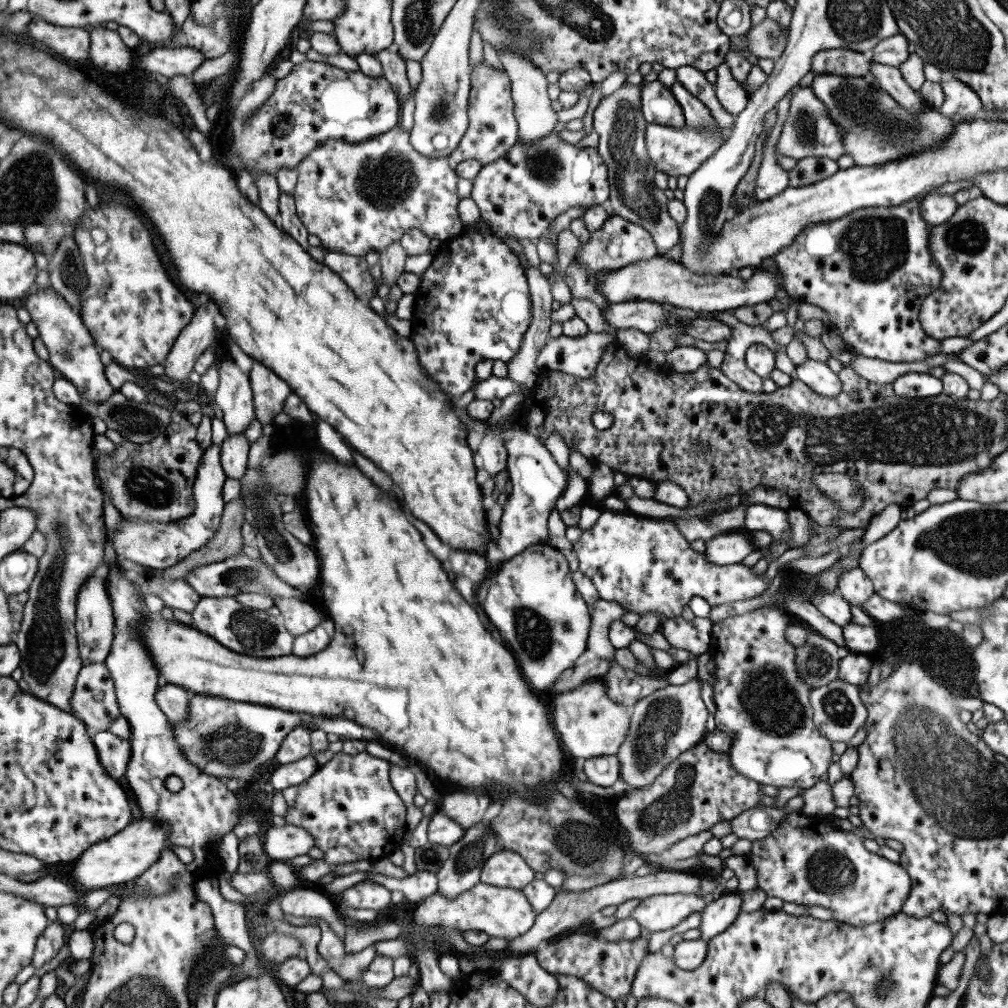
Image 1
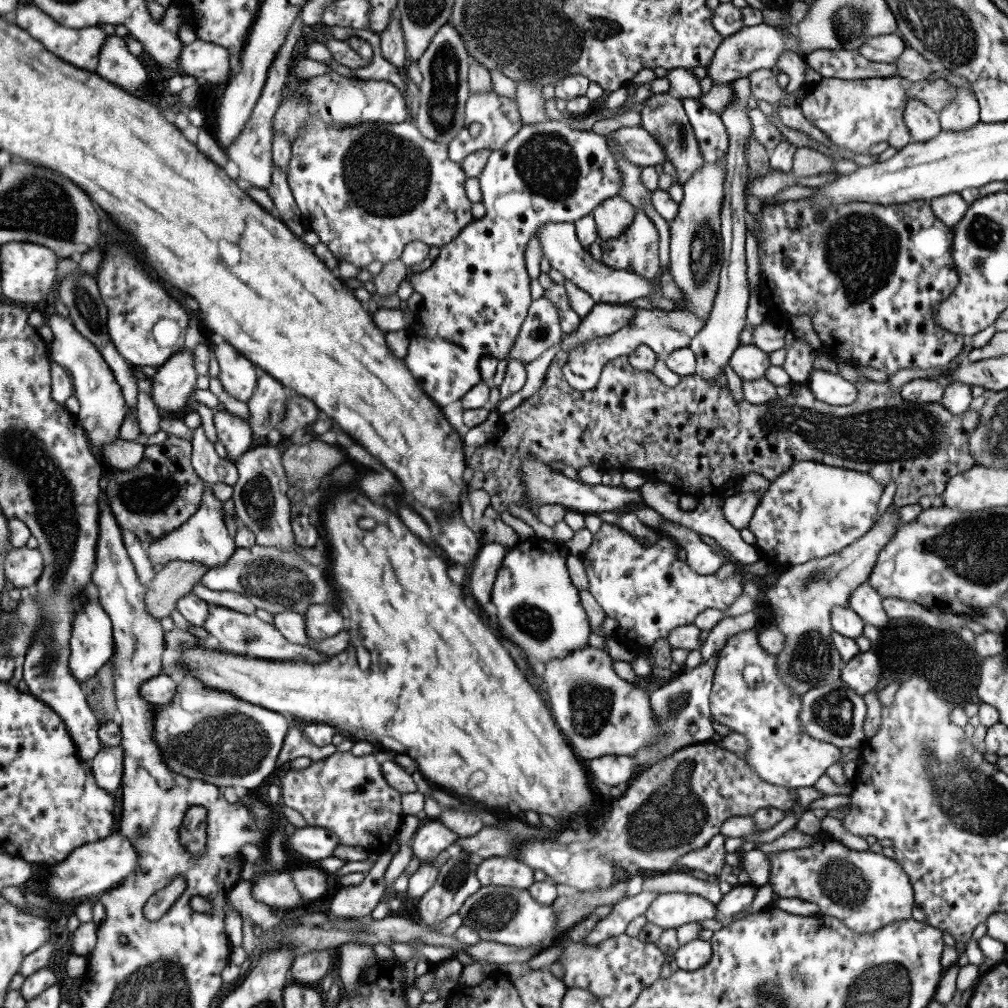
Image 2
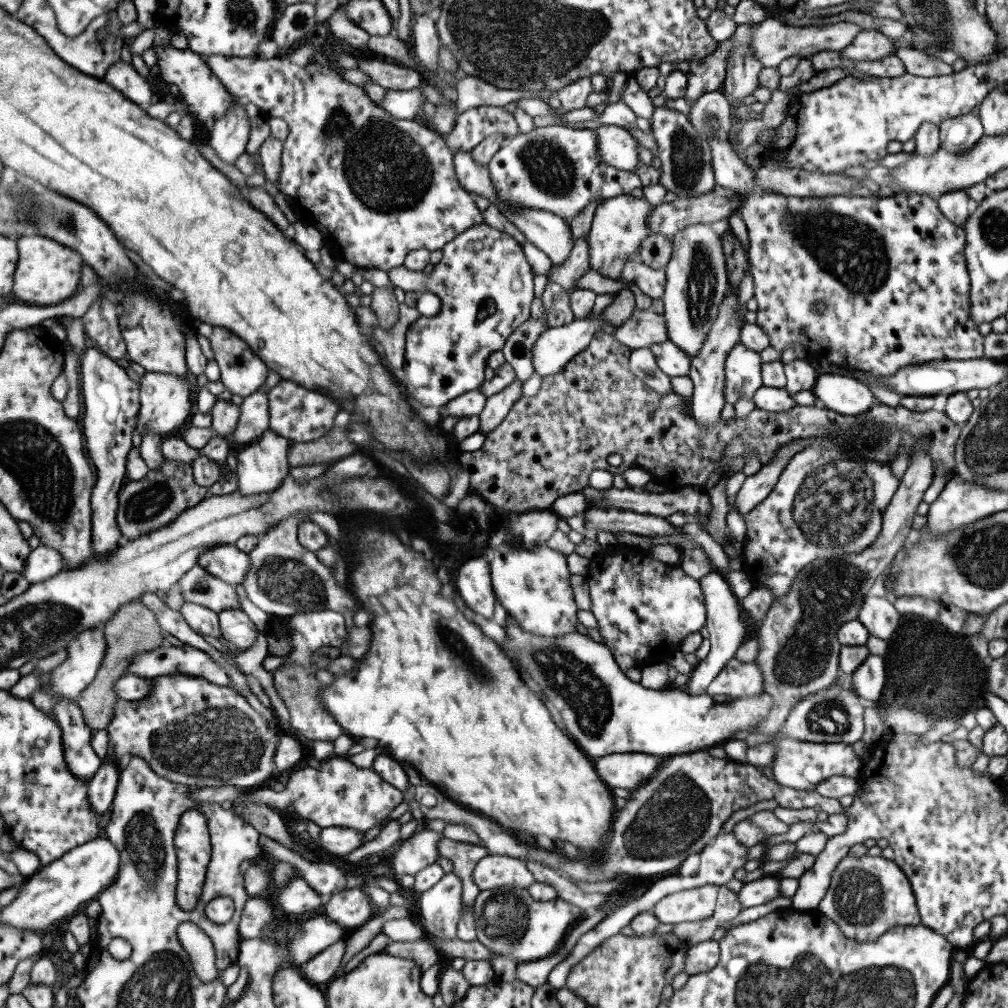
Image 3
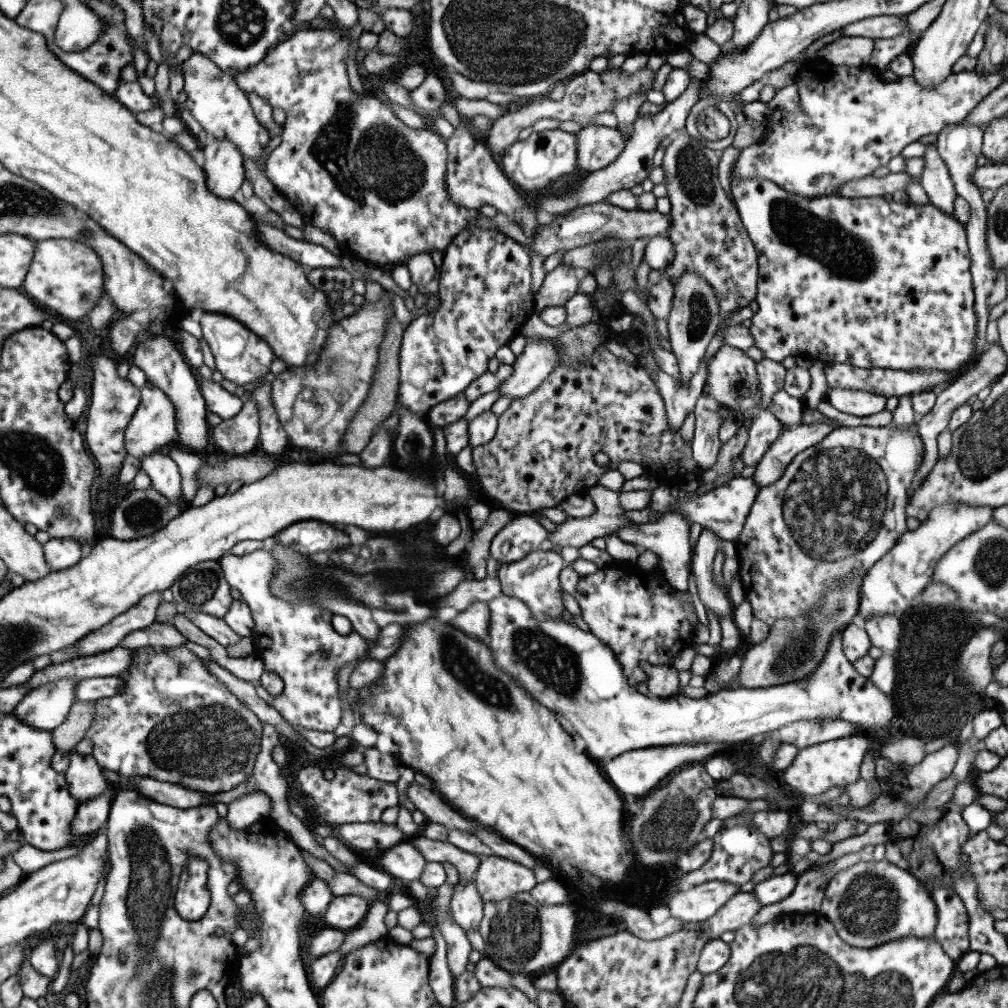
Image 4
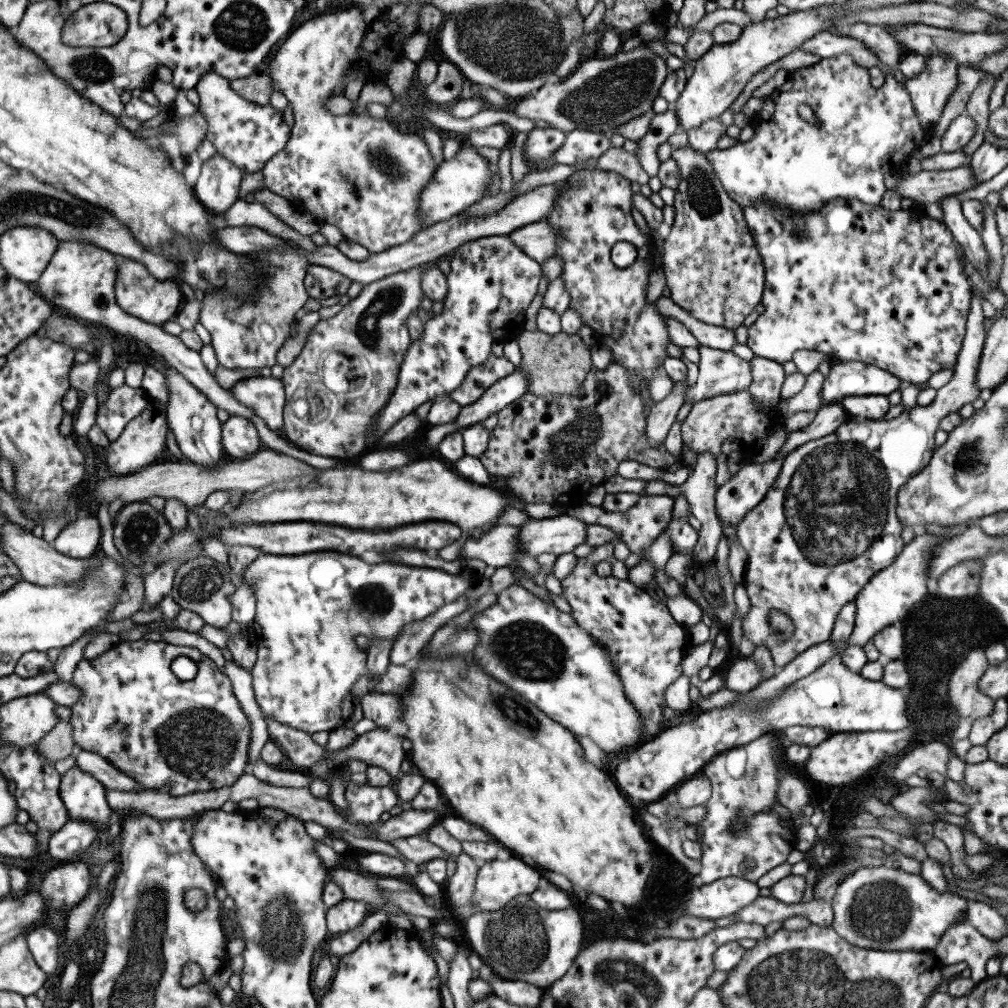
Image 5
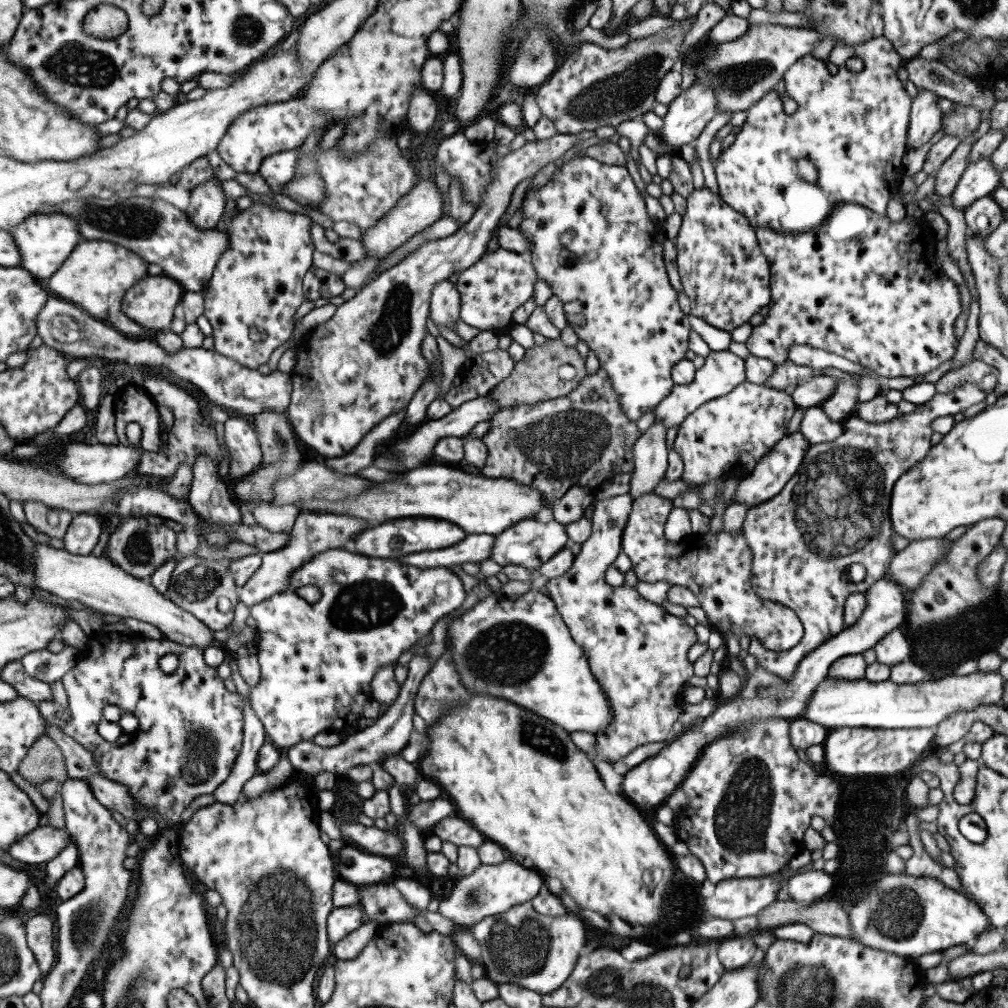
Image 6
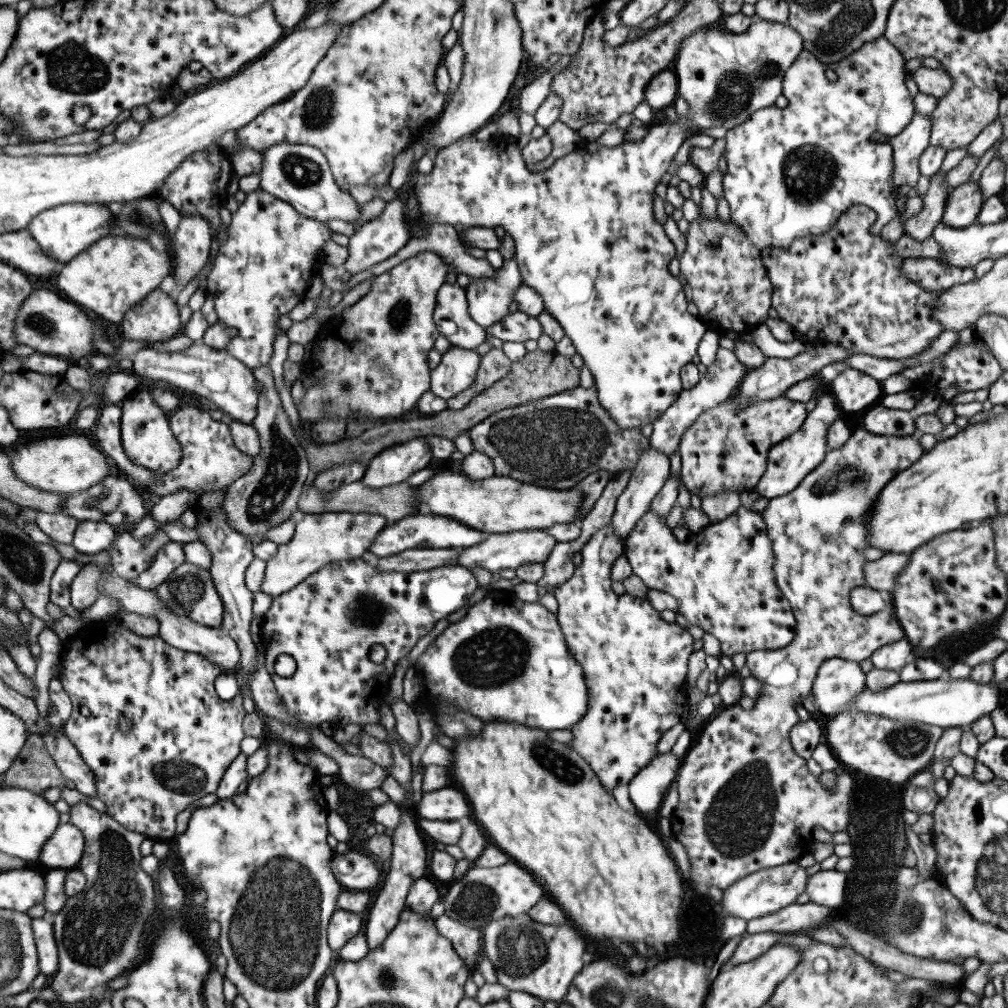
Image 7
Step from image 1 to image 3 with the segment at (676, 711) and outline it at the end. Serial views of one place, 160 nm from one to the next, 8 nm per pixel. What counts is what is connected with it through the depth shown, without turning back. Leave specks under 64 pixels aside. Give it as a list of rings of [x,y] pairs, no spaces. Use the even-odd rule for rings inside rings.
[[[713,570],[705,573],[697,581],[703,593],[705,607],[704,624],[709,634],[707,640],[710,642],[710,649],[705,658],[699,660],[697,666],[694,666],[688,674],[689,679],[683,689],[683,694],[701,698],[703,695],[706,695],[707,686],[715,678],[715,675],[723,668],[726,662],[733,658],[734,652],[745,640],[745,624],[743,624],[744,612],[741,609],[740,603],[737,603],[737,599],[731,592],[724,574]]]

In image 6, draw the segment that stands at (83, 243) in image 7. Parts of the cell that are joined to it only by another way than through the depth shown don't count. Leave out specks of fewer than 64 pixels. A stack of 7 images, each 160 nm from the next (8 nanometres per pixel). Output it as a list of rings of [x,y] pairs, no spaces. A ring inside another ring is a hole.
[[[34,213],[9,231],[19,250],[19,258],[21,258],[19,268],[27,271],[38,283],[49,279],[65,258],[69,257],[73,247],[81,241],[77,224],[71,218],[65,218],[63,214]]]

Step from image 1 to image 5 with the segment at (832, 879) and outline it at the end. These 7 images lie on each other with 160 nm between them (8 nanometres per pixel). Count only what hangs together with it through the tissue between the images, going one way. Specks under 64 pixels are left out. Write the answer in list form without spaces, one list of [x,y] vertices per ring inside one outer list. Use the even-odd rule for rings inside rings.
[[[889,864],[877,867],[861,867],[854,869],[843,877],[834,888],[834,895],[830,900],[833,909],[831,928],[849,944],[862,949],[871,950],[917,950],[932,953],[941,935],[953,926],[961,916],[965,915],[967,903],[947,891],[938,891],[921,875],[904,872],[893,868]]]

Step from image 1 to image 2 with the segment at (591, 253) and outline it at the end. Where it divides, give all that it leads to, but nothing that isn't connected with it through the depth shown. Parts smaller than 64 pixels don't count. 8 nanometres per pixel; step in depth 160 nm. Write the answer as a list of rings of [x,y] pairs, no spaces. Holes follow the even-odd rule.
[[[636,212],[631,227],[625,230],[623,235],[598,243],[601,252],[601,263],[608,266],[608,268],[629,271],[633,275],[643,277],[643,279],[653,279],[657,274],[659,268],[658,234],[649,218],[643,212]]]

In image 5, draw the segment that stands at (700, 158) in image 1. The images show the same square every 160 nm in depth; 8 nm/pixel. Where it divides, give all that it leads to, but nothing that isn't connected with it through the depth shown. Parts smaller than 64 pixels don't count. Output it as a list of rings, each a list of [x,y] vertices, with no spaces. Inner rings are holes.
[[[581,130],[566,132],[565,140],[550,156],[551,164],[589,165],[611,147],[606,132]]]

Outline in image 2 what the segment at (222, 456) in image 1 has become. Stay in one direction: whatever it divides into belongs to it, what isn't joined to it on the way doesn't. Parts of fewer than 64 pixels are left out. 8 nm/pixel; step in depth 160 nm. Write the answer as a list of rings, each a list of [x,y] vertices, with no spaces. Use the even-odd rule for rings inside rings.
[[[218,407],[212,416],[218,441],[227,451],[226,458],[232,463],[255,443],[255,438],[245,420]]]

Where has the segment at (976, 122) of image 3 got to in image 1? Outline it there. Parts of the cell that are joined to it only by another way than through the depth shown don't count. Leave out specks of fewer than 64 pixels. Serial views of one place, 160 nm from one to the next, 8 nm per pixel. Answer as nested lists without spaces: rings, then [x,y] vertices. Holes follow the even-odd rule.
[[[955,79],[941,80],[939,84],[944,99],[937,109],[953,123],[959,122],[962,116],[973,116],[982,108],[979,97],[966,84]]]

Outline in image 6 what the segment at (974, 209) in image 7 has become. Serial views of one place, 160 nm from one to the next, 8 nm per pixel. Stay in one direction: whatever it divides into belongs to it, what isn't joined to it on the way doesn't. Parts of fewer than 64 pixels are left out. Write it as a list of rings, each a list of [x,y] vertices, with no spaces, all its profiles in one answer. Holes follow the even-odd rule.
[[[990,157],[977,158],[961,173],[949,196],[949,205],[963,211],[978,198],[989,196],[997,186],[1000,186],[999,173],[994,169]]]

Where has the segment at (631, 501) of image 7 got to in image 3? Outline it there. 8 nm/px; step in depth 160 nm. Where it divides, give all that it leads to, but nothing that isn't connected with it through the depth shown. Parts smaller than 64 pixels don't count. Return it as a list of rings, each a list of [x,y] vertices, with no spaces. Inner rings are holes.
[[[707,224],[689,225],[680,229],[669,239],[671,242],[671,255],[663,269],[665,274],[662,295],[664,327],[667,339],[691,359],[701,349],[707,333],[711,330],[711,326],[713,326],[713,322],[715,322],[718,315],[723,293],[727,289],[728,280],[725,275],[723,245],[721,245],[721,237],[715,233],[712,226]]]

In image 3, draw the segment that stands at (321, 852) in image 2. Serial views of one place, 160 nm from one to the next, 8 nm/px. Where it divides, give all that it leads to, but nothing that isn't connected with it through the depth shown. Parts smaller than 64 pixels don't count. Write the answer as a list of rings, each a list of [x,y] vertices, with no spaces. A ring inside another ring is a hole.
[[[339,826],[321,828],[319,831],[320,852],[325,852],[334,857],[345,857],[349,852],[362,845],[363,833],[349,830]]]

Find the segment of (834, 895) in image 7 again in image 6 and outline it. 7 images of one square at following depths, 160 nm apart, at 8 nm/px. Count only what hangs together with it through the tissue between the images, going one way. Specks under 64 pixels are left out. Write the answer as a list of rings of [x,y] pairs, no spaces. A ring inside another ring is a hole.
[[[814,870],[796,873],[786,881],[787,894],[793,901],[811,903],[815,900],[826,898],[831,894],[833,874]]]

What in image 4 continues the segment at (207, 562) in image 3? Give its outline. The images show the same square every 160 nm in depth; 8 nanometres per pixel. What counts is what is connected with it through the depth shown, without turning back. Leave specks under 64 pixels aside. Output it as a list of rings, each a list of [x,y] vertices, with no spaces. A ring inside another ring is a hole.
[[[259,549],[241,556],[227,552],[217,562],[225,582],[240,592],[241,600],[249,607],[254,620],[250,635],[254,653],[260,657],[264,670],[277,674],[283,682],[279,694],[271,696],[257,680],[254,682],[257,697],[275,709],[289,725],[333,733],[341,718],[338,670],[344,664],[355,664],[356,660],[365,658],[367,642],[353,629],[346,635],[338,634],[331,627],[333,613],[325,607],[307,601],[288,603],[270,595],[270,580],[278,570],[278,562],[269,551]]]

